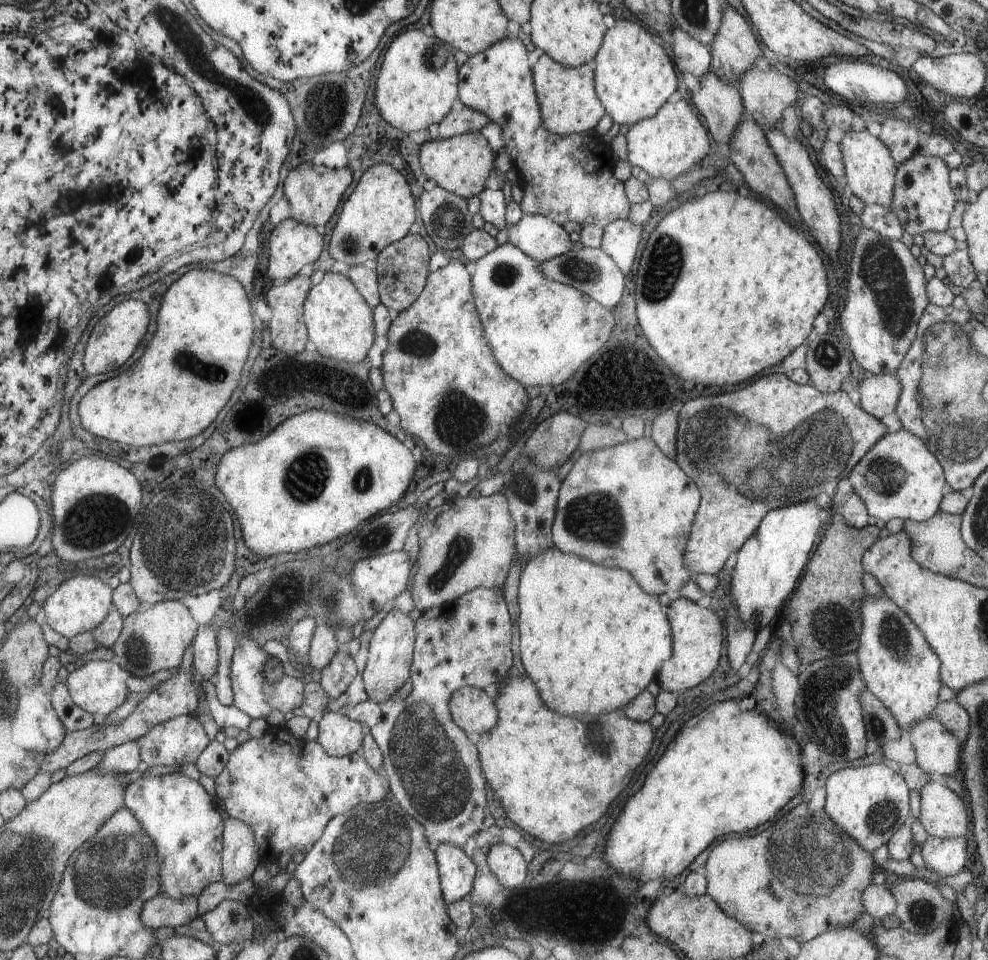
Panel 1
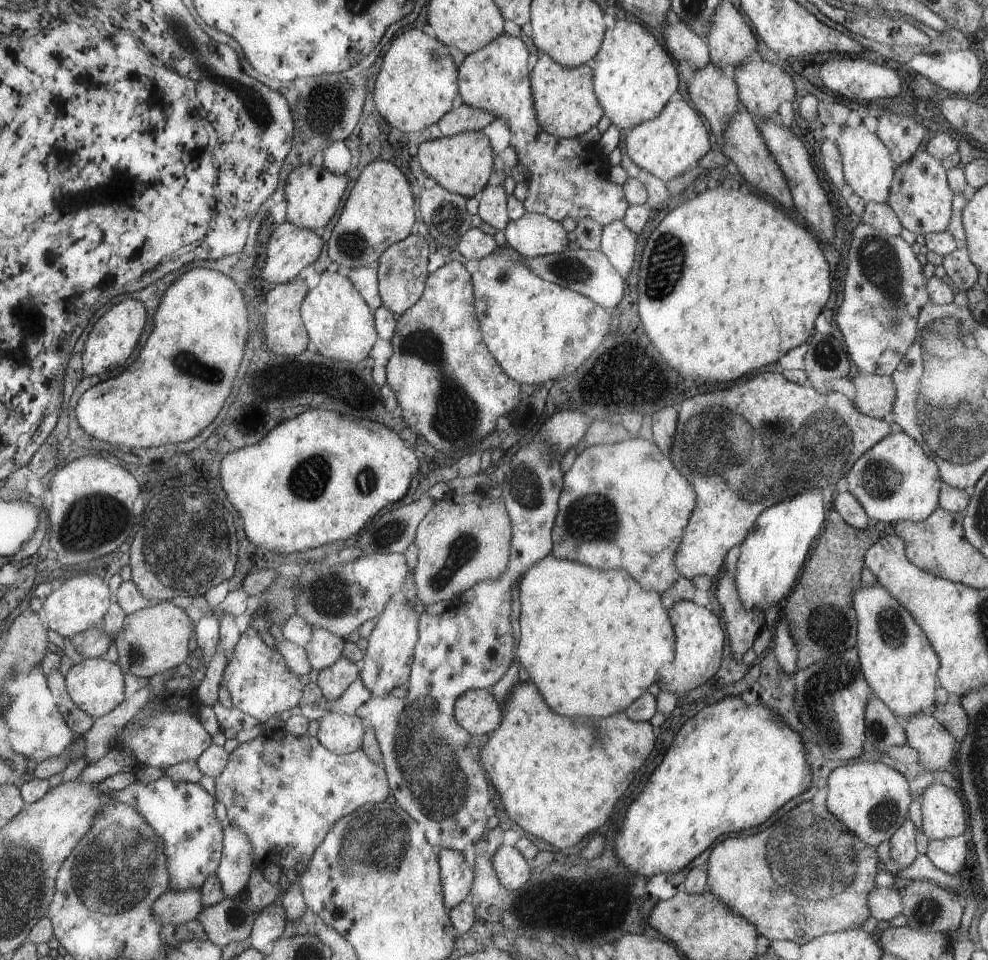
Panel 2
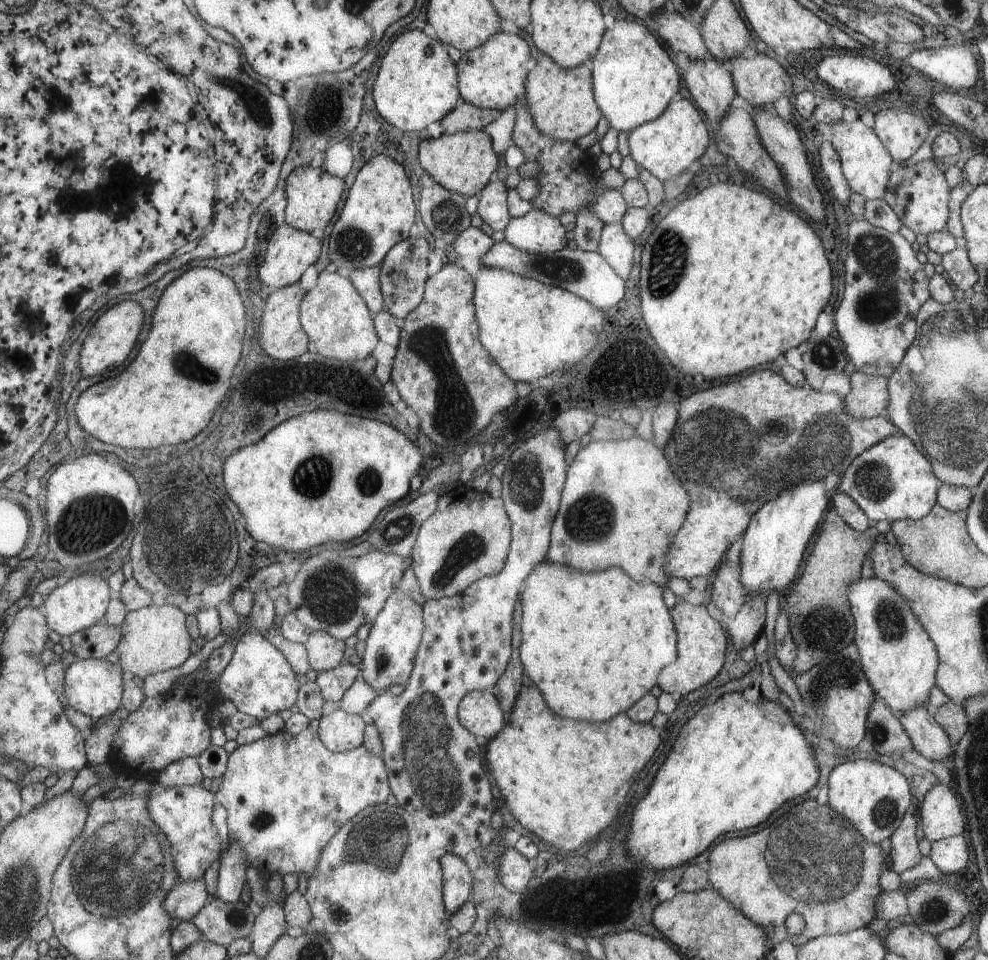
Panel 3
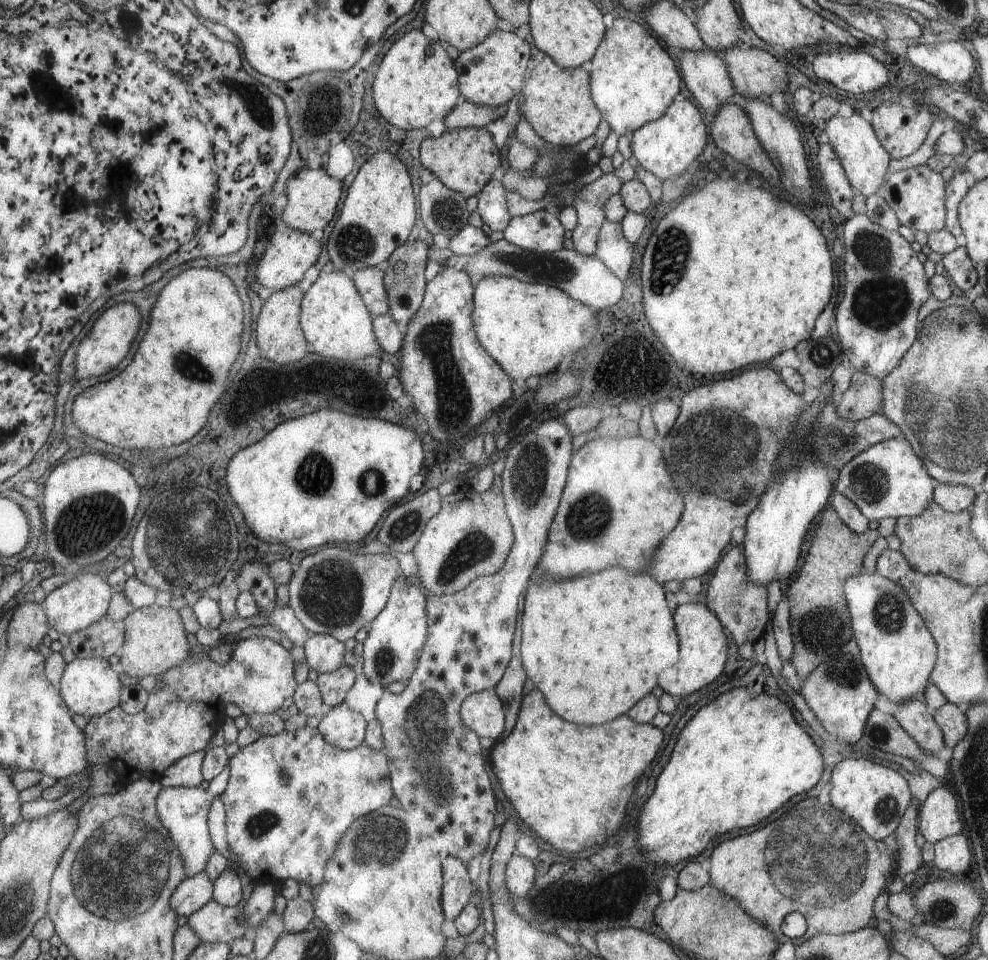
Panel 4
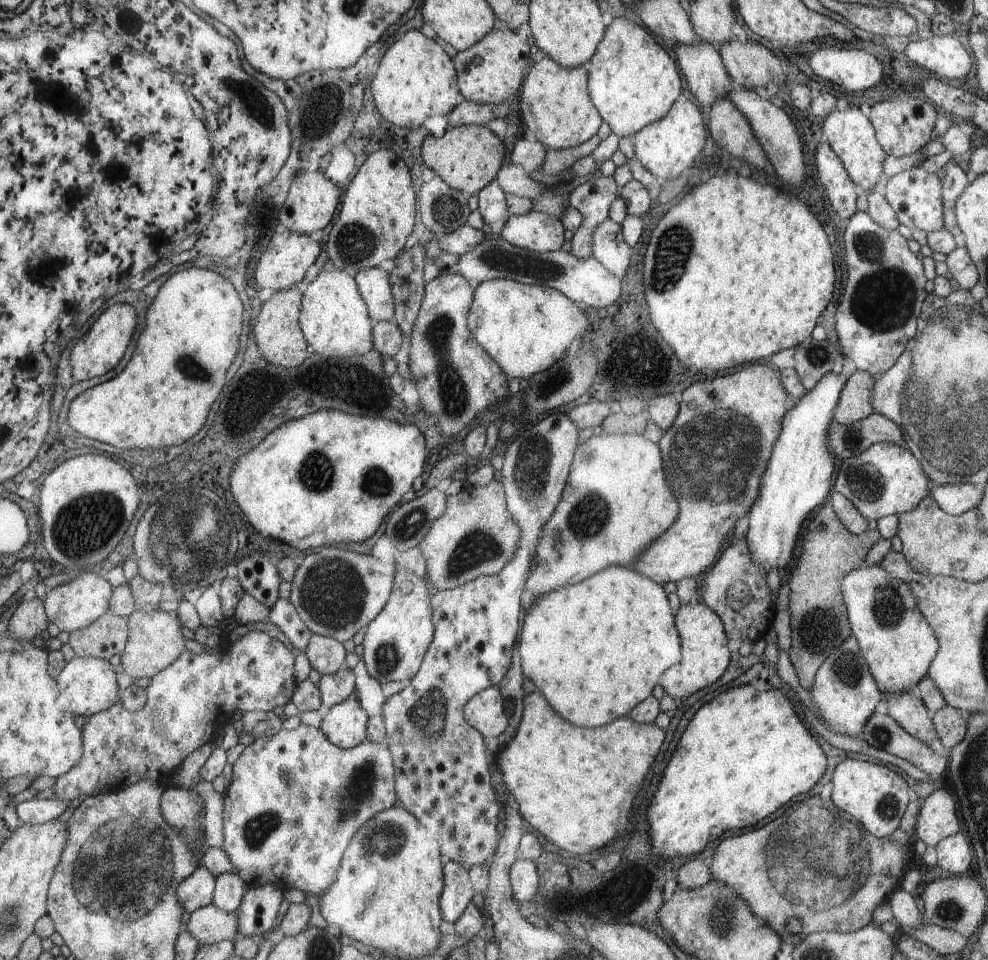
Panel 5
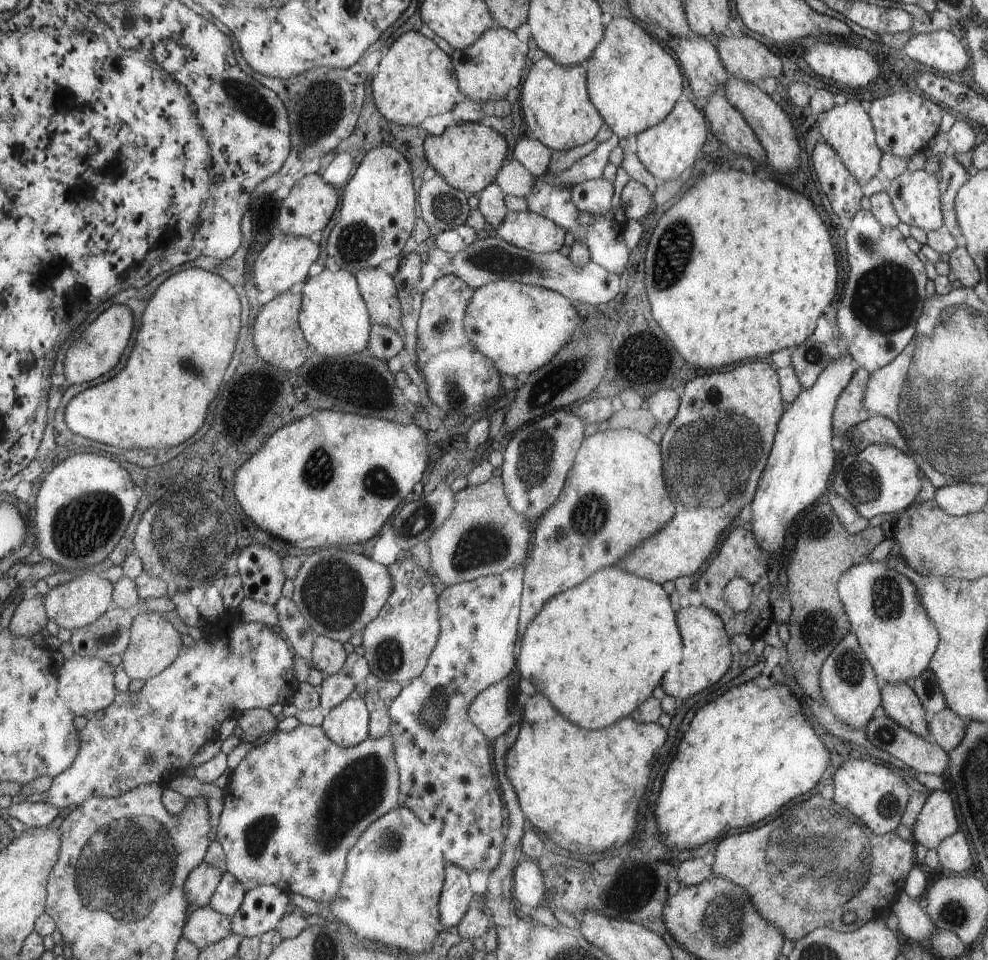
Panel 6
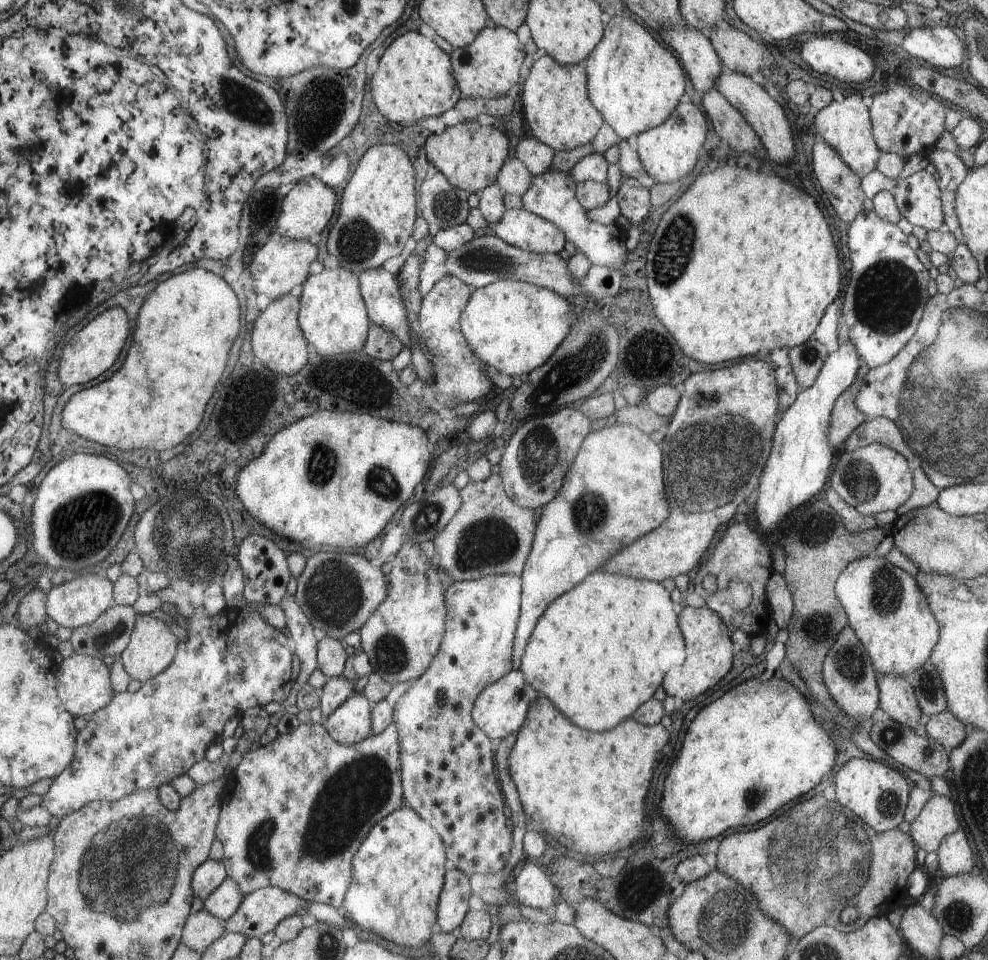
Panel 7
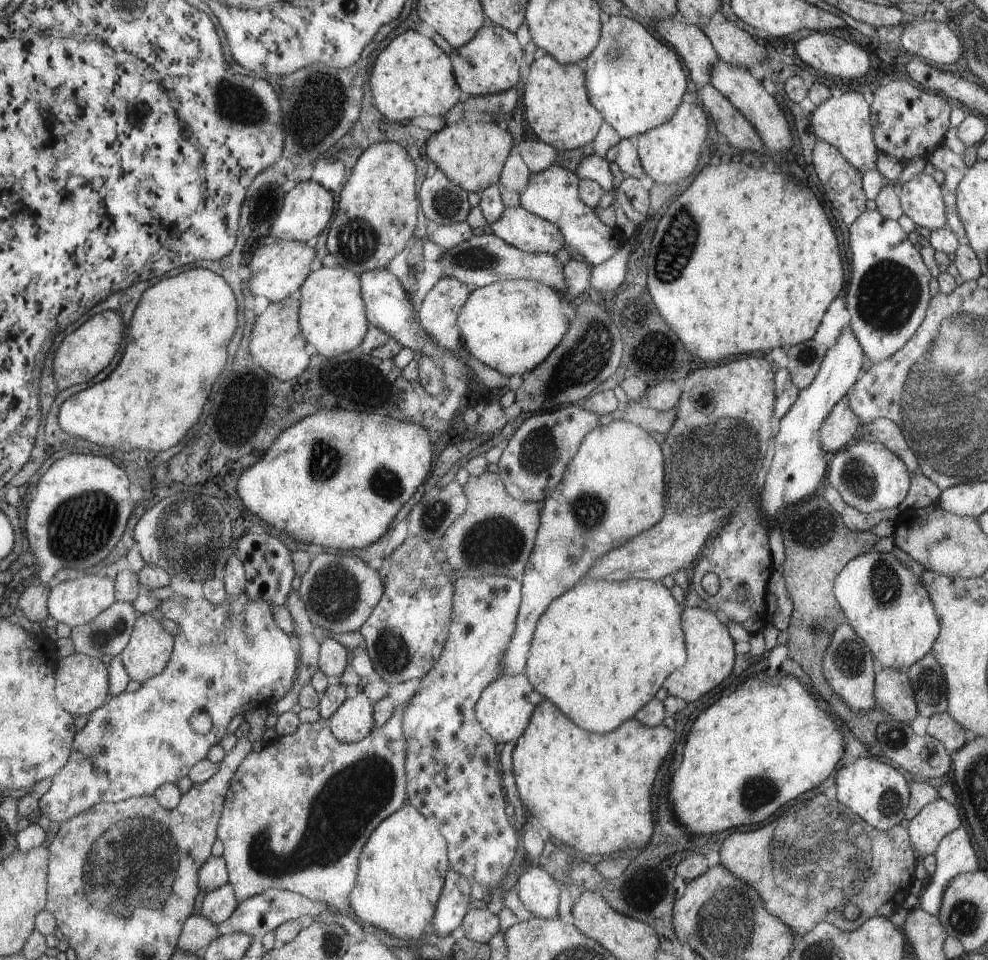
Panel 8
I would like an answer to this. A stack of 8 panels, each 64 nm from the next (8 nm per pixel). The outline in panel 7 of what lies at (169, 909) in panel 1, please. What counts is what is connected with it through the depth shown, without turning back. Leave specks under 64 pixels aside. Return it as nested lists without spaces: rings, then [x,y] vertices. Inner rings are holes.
[[[206,860],[193,874],[192,888],[198,905],[225,881],[228,870],[223,861]]]

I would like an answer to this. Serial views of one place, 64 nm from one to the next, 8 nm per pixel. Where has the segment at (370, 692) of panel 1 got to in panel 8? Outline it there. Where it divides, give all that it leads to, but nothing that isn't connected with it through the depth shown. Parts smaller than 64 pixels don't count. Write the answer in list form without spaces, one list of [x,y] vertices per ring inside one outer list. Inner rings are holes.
[[[419,536],[410,537],[386,557],[378,569],[384,579],[385,592],[380,604],[372,612],[364,625],[358,630],[366,642],[366,650],[375,672],[390,684],[400,684],[411,678],[422,678],[428,674],[441,658],[445,642],[449,638],[449,626],[454,614],[454,594],[452,582],[434,558],[434,549]]]

